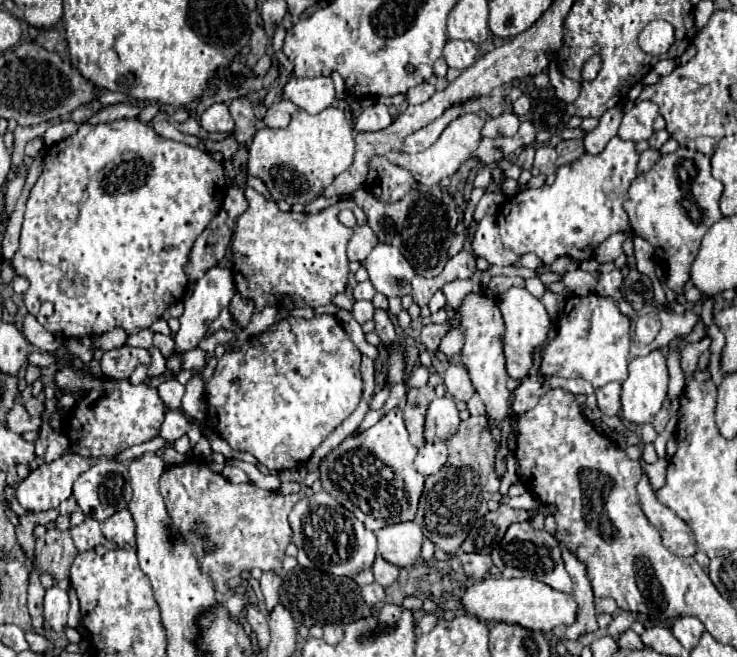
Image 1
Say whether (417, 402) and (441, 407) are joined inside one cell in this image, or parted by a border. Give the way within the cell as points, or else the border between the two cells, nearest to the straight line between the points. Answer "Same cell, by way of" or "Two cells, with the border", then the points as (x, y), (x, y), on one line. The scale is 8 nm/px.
Two cells, with the border (425, 443), (423, 431), (425, 428), (425, 417), (427, 414), (428, 406)

